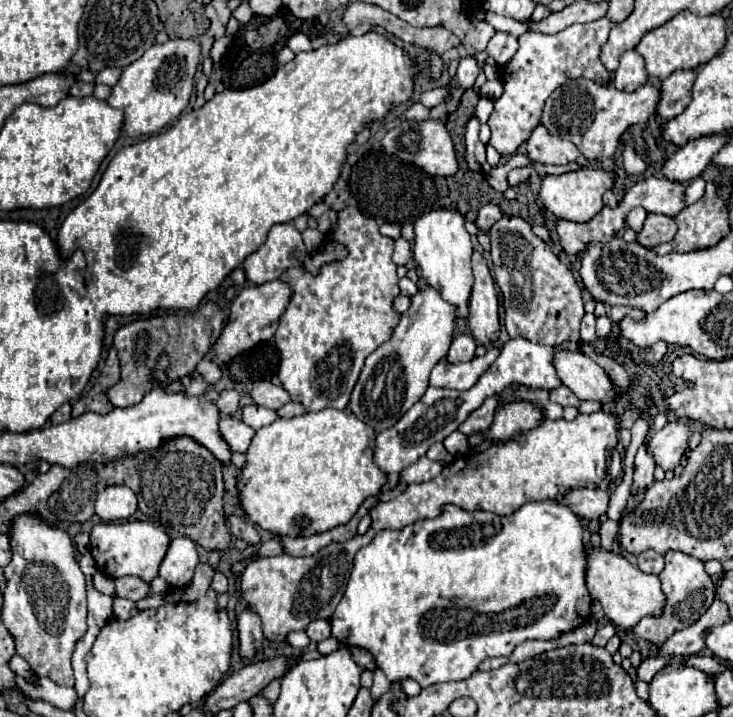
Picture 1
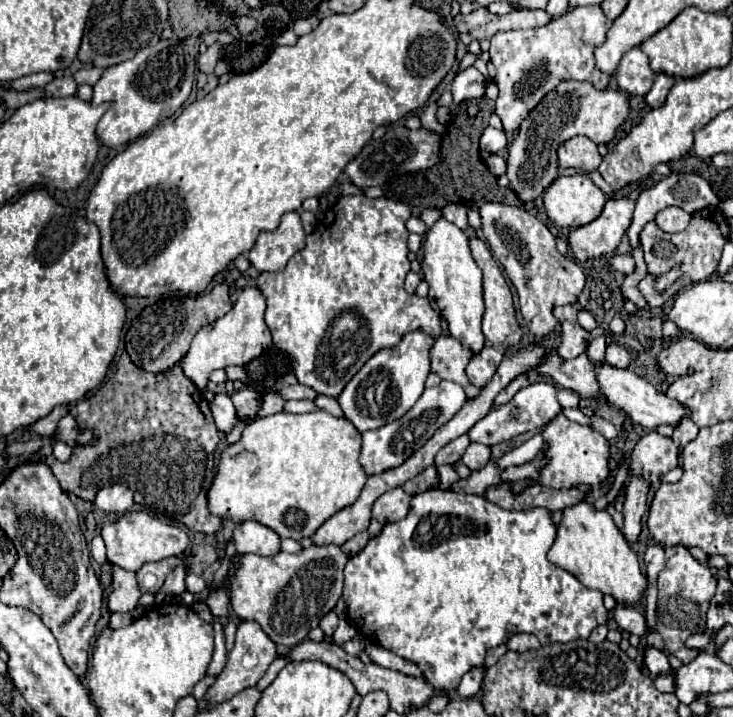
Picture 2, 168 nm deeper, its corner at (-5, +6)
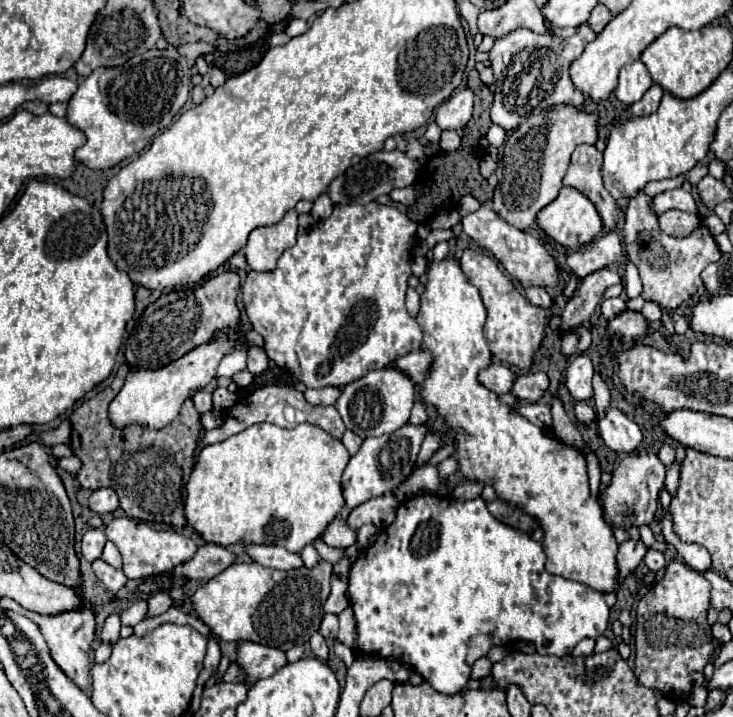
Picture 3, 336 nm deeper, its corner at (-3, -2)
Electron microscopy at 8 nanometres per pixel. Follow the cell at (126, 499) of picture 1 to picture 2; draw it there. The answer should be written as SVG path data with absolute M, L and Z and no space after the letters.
M108 485L108 487L102 487L96 493L94 505L100 511L104 511L104 513L124 513L124 511L128 511L134 505L132 491L128 487L124 487L124 485Z

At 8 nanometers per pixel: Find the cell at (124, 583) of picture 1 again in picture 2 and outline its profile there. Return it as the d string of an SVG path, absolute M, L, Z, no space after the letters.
M178 555L178 557L168 557L168 559L162 559L162 561L156 561L156 563L146 563L146 565L136 573L140 591L154 595L154 593L162 587L166 575L168 575L174 567L182 565L184 559L186 559L186 555Z

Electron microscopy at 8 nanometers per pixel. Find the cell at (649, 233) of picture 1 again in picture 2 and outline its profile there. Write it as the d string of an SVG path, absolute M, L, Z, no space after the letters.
M666 207L656 215L656 223L662 231L666 233L676 233L676 231L684 231L686 225L690 223L690 213L686 213L680 207Z

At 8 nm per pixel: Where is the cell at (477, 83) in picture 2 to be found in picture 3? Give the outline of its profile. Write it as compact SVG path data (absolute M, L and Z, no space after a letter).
M464 87L464 89L456 91L450 99L446 99L436 109L438 127L440 129L462 129L472 117L474 99L476 99L476 95L470 87Z

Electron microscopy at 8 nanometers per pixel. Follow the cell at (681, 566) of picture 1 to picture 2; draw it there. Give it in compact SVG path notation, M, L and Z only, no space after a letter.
M682 545L666 547L666 567L658 575L658 607L656 607L656 629L646 635L646 647L658 651L670 651L684 663L696 659L700 649L688 649L684 641L706 629L708 603L716 593L716 579L710 569L698 563L690 551Z

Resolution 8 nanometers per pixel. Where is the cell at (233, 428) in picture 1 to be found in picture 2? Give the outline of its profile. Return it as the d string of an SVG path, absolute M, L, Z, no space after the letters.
M216 393L216 397L208 403L212 417L216 421L216 427L224 433L228 433L236 421L236 409L228 397L228 393Z

